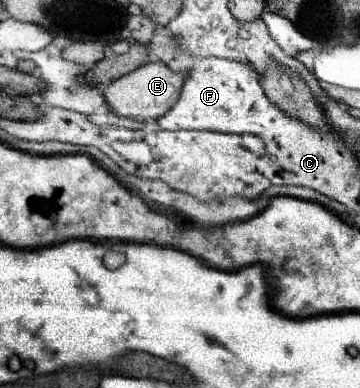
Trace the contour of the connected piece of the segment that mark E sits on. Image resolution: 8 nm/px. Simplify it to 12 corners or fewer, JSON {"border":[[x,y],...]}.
{"border":[[154,61],[104,89],[114,113],[158,119],[186,73]]}

